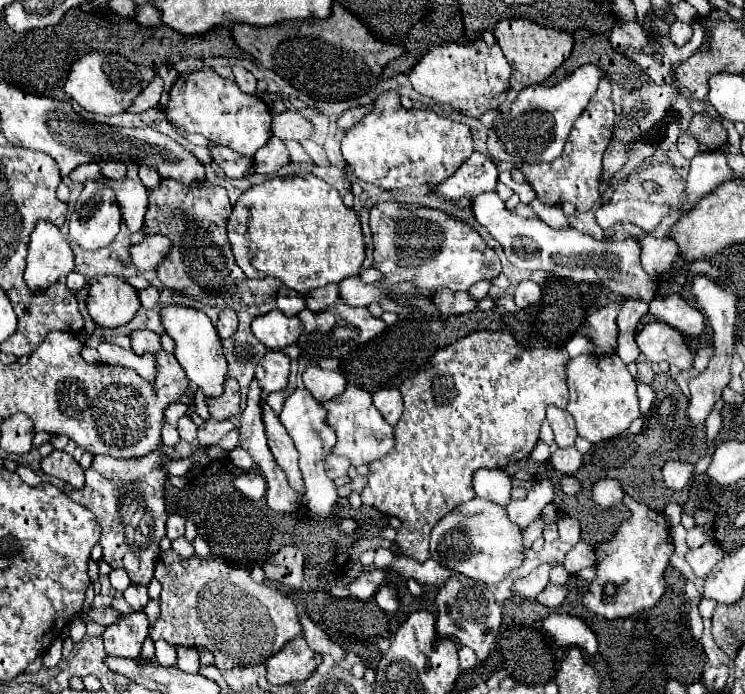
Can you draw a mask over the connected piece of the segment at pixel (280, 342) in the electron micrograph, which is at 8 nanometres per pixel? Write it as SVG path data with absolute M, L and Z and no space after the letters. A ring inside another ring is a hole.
M272 310L252 320L254 336L270 350L282 350L298 342L304 324L298 316L286 316L280 310Z

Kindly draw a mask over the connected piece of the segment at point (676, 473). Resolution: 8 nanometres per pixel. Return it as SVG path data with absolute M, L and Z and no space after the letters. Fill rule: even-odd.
M668 462L668 464L662 468L662 474L664 474L664 482L666 482L666 486L668 486L672 492L682 490L682 488L688 484L688 480L690 480L692 468L694 468L694 464Z

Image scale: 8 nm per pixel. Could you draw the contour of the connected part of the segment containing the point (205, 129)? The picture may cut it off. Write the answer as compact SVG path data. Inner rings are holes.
M212 68L178 76L170 90L166 116L176 128L202 134L220 146L240 152L242 156L254 156L272 136L270 108L258 96L242 92L236 82L218 76Z

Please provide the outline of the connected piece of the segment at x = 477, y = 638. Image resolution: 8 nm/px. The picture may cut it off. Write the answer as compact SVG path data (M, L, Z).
M462 576L460 580L450 580L444 588L440 588L436 604L438 604L436 630L440 632L440 636L456 638L462 646L472 648L478 660L484 662L490 654L490 646L494 644L494 638L498 636L502 622L502 608L494 602L492 592L482 582L468 580Z

